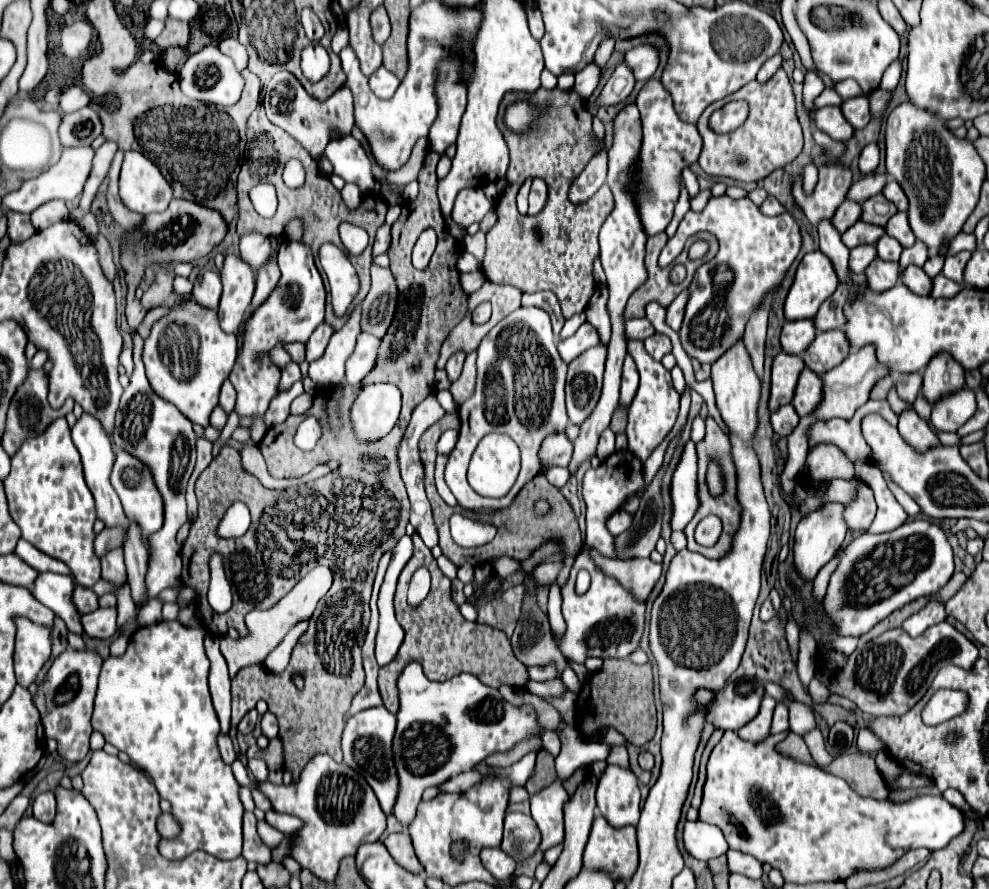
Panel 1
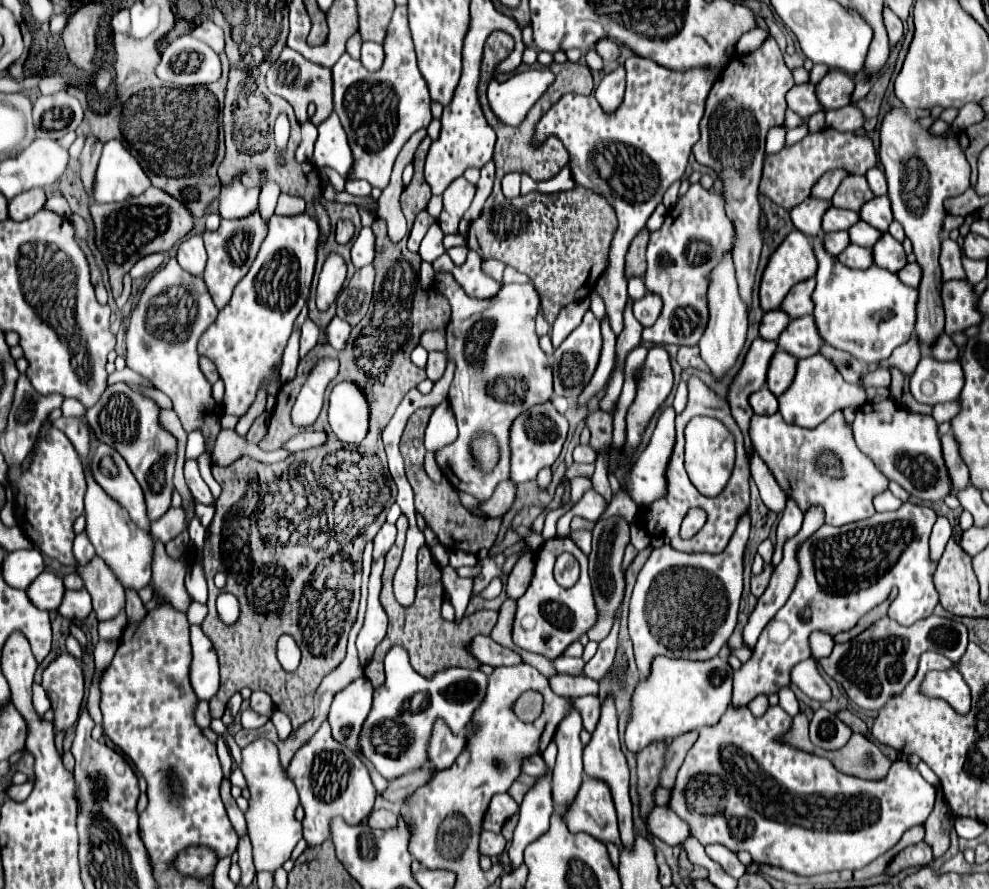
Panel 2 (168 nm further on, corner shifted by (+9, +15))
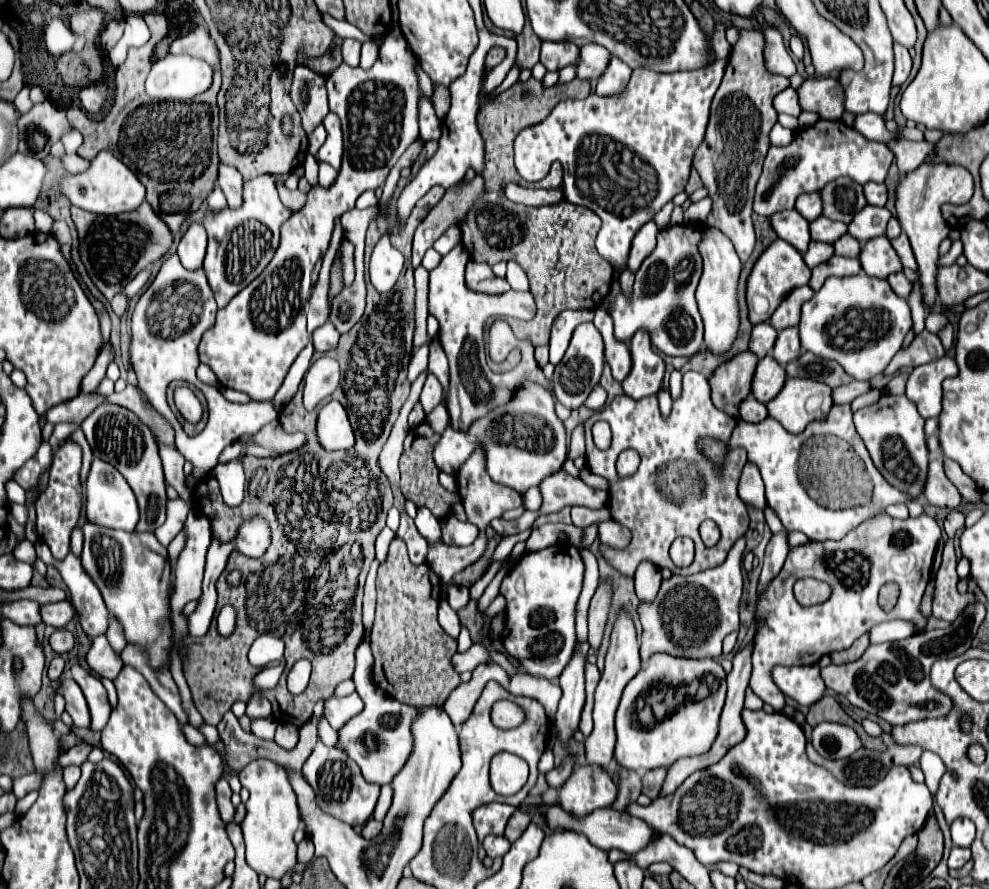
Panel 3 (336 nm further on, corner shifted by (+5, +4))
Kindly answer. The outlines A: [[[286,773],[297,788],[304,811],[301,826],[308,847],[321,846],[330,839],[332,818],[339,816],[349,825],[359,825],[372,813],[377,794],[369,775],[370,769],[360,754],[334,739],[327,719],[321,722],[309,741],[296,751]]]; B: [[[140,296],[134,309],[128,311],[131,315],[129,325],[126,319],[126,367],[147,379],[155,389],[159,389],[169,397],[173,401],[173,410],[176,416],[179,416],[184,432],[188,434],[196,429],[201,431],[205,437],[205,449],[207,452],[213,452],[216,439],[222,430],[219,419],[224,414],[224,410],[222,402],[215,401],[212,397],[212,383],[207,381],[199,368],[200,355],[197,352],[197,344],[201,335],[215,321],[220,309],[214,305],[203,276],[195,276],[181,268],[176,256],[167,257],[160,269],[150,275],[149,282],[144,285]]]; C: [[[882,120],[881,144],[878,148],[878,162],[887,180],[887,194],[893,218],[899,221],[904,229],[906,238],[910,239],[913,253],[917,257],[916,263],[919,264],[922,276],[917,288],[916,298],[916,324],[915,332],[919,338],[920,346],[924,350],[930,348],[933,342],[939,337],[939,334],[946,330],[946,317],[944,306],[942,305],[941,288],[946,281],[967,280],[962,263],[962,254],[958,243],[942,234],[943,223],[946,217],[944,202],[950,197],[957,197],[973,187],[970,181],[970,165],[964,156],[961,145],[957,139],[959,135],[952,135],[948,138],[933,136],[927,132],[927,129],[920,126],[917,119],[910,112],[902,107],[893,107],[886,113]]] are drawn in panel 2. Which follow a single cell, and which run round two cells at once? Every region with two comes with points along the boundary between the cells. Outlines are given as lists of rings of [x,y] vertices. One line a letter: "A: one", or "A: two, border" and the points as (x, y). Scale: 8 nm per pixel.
A: one
B: one
C: two, border (943, 235), (938, 260), (941, 278), (944, 281)

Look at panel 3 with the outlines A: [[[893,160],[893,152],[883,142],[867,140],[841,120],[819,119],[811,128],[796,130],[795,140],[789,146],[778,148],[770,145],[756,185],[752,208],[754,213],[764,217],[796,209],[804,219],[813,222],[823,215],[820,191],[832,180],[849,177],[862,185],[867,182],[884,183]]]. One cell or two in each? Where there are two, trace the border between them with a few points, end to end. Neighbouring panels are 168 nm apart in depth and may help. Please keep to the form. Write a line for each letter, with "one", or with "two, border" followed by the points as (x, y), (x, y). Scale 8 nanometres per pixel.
A: two, border (819, 192), (803, 193), (795, 201), (795, 208)

